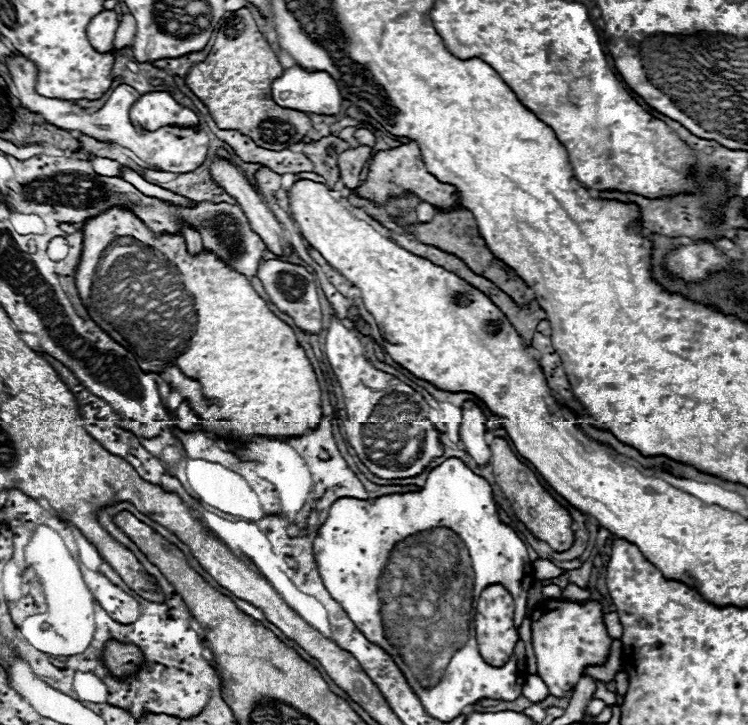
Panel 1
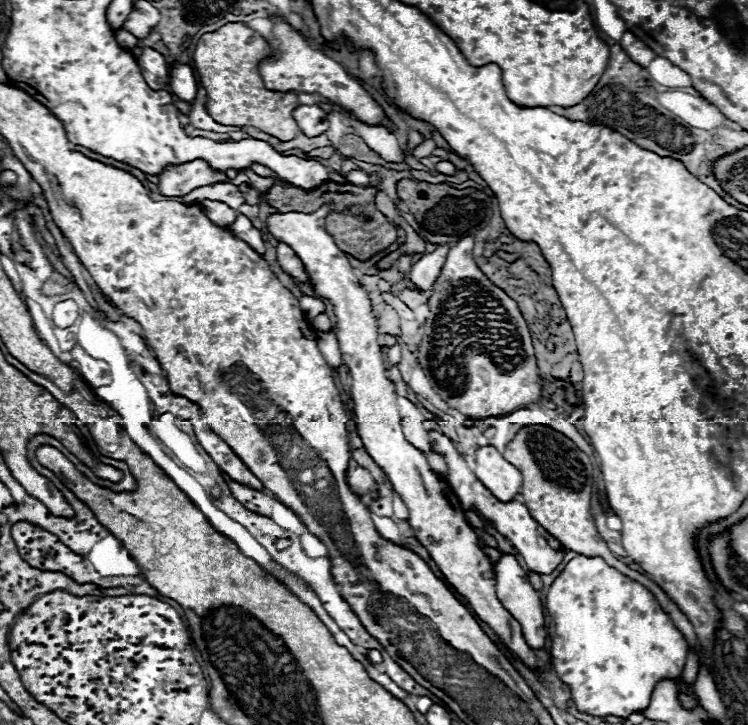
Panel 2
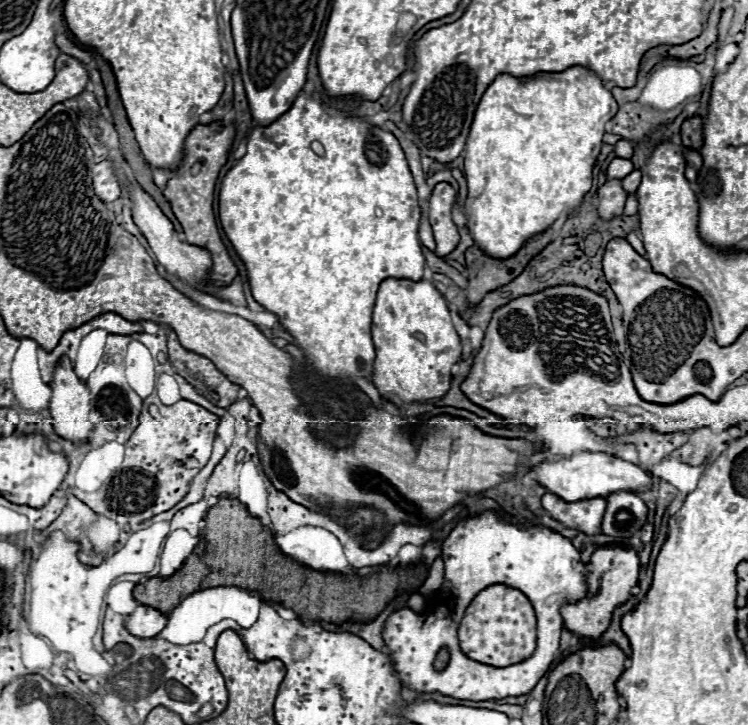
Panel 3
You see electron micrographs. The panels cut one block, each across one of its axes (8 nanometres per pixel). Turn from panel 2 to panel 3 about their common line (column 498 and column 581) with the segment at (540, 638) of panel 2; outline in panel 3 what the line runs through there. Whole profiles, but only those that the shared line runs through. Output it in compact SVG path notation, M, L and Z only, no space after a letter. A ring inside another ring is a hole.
M484 512L476 518L462 520L450 532L442 544L442 558L446 568L444 584L438 592L434 592L434 600L438 602L430 602L432 608L424 614L416 614L410 608L394 612L382 630L382 638L388 644L388 656L394 660L400 682L408 684L416 692L440 692L444 696L474 702L528 694L550 670L550 664L558 654L562 632L560 608L566 602L586 598L586 564L582 562L580 552L558 532L548 528L532 528L528 522L516 526L498 518L494 512ZM494 584L512 586L524 592L524 596L532 602L538 620L536 652L520 664L512 664L508 668L496 668L468 658L460 650L456 636L464 610L470 606L474 596ZM444 646L450 648L450 662L444 670L436 670L434 660L438 650Z

